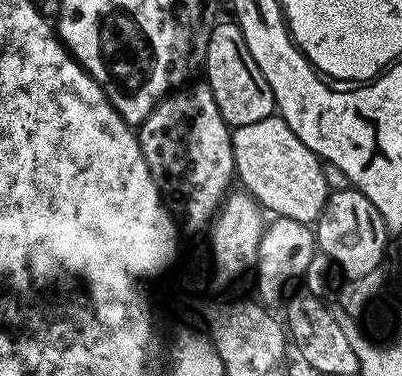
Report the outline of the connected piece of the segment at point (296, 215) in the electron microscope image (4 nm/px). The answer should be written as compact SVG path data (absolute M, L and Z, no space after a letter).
M280 115L260 119L260 123L248 123L237 126L232 133L234 148L234 172L237 180L242 180L241 188L254 197L267 214L274 217L296 219L301 225L317 222L328 196L323 162L313 151L288 127L288 123Z

